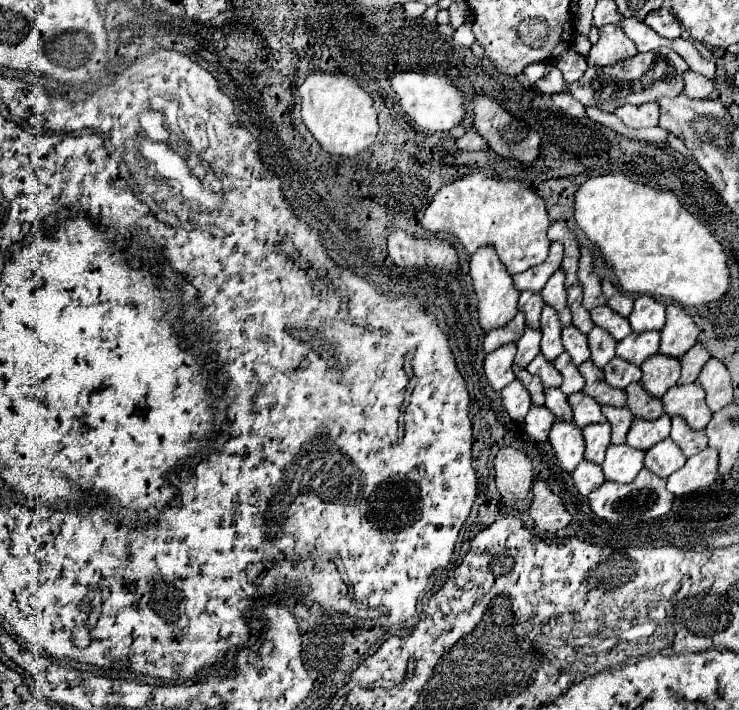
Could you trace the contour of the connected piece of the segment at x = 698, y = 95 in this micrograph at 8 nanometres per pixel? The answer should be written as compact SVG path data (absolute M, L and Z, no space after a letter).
M691 70L685 74L685 90L683 90L685 96L701 100L701 98L707 98L711 92L713 92L713 80L699 76Z

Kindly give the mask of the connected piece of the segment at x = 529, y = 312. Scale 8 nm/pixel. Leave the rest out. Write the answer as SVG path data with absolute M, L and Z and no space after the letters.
M523 292L521 298L519 298L519 310L525 312L527 316L527 326L539 330L539 316L541 316L541 310L543 310L543 298L541 294L535 294L535 292Z

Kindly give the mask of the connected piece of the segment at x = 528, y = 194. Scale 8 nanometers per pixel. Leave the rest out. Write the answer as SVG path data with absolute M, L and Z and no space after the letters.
M473 172L441 186L423 216L423 228L429 234L451 232L469 254L479 246L493 244L511 274L537 266L547 258L551 244L547 240L549 224L541 196L515 180L495 180L483 172Z

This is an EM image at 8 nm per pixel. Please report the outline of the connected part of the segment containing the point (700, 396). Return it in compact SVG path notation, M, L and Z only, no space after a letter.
M697 382L673 386L663 396L663 404L669 416L683 416L687 424L695 430L703 430L713 416L713 412L705 404L705 392Z

